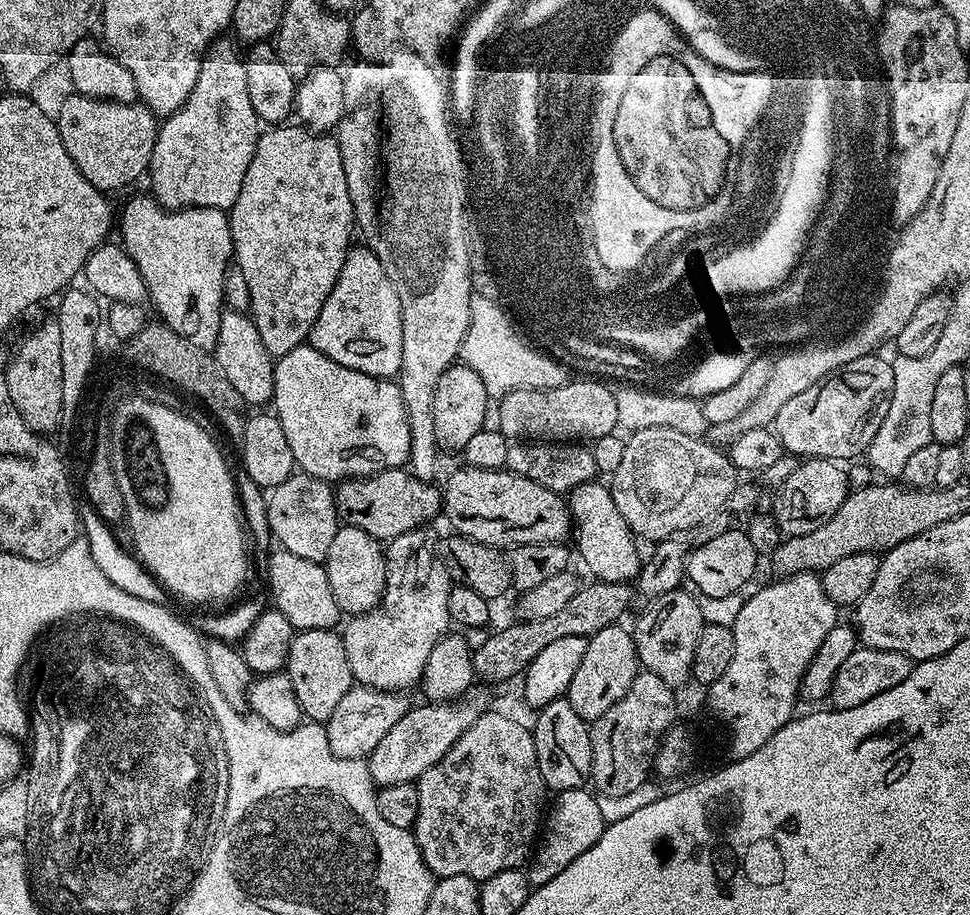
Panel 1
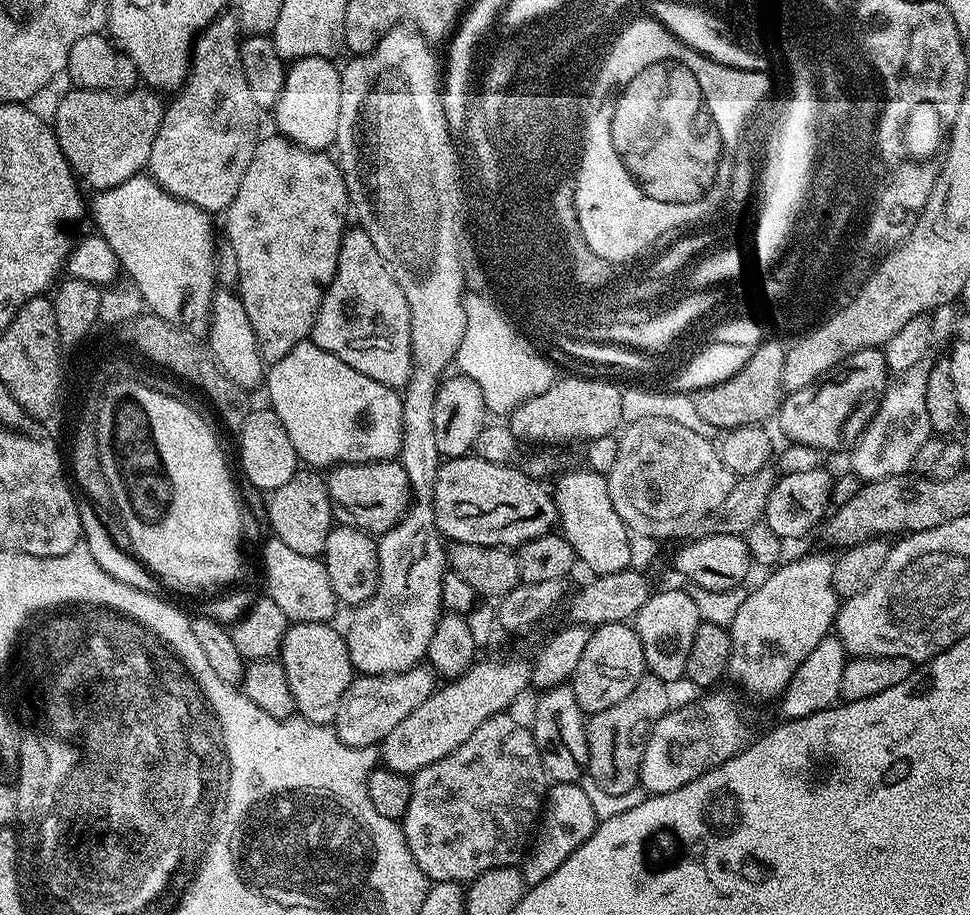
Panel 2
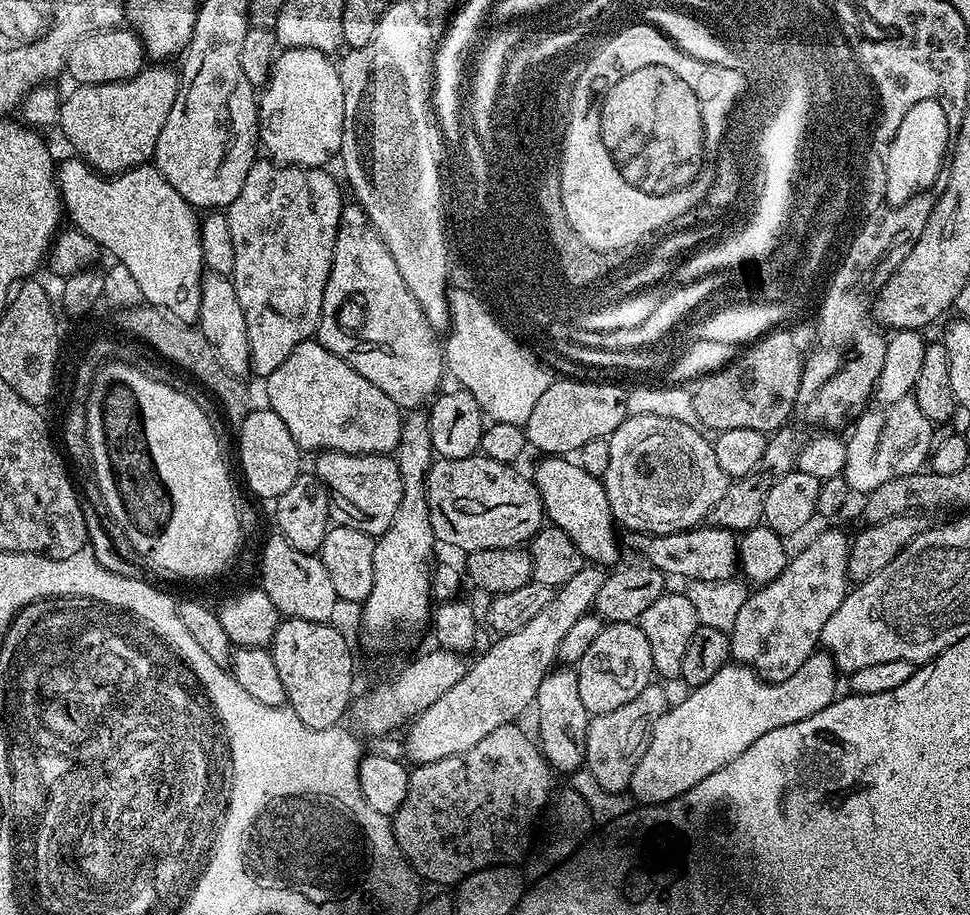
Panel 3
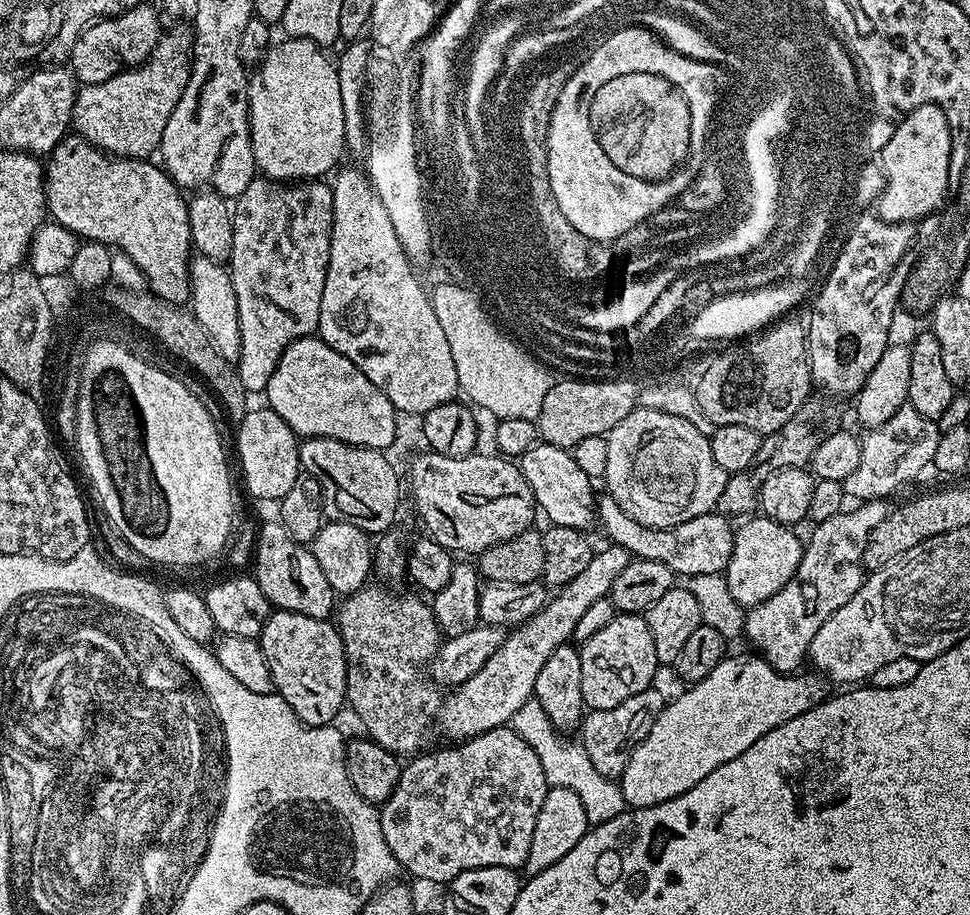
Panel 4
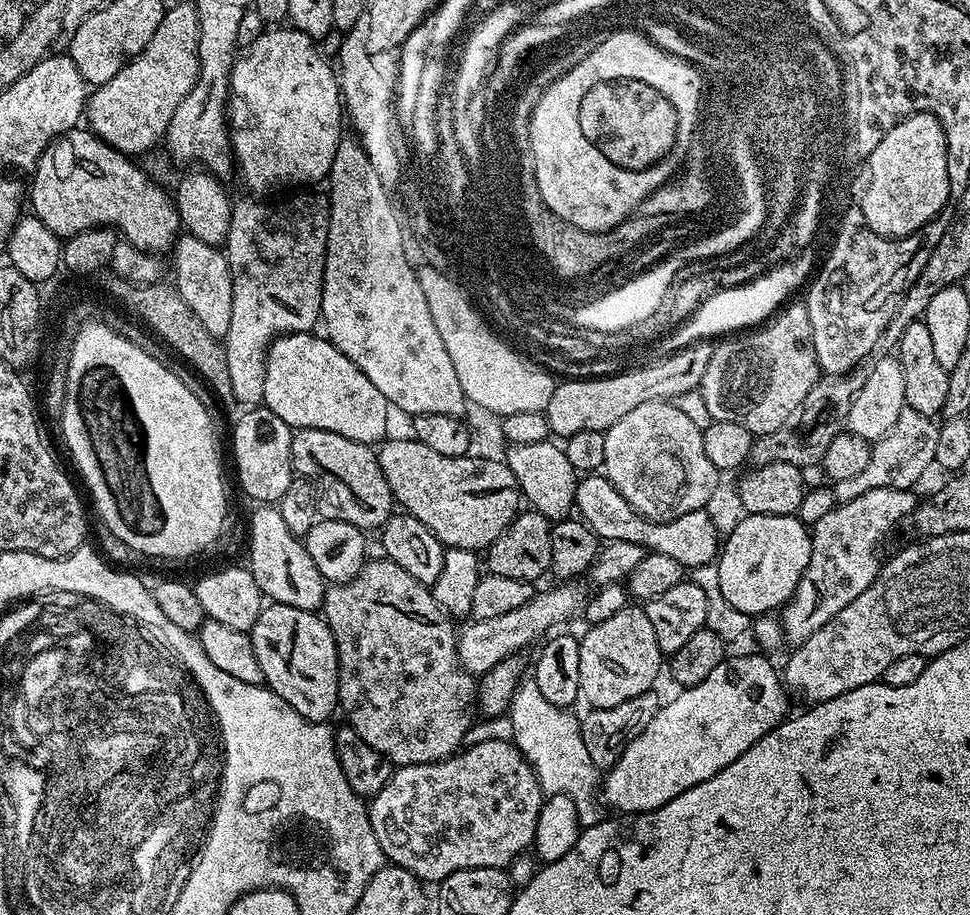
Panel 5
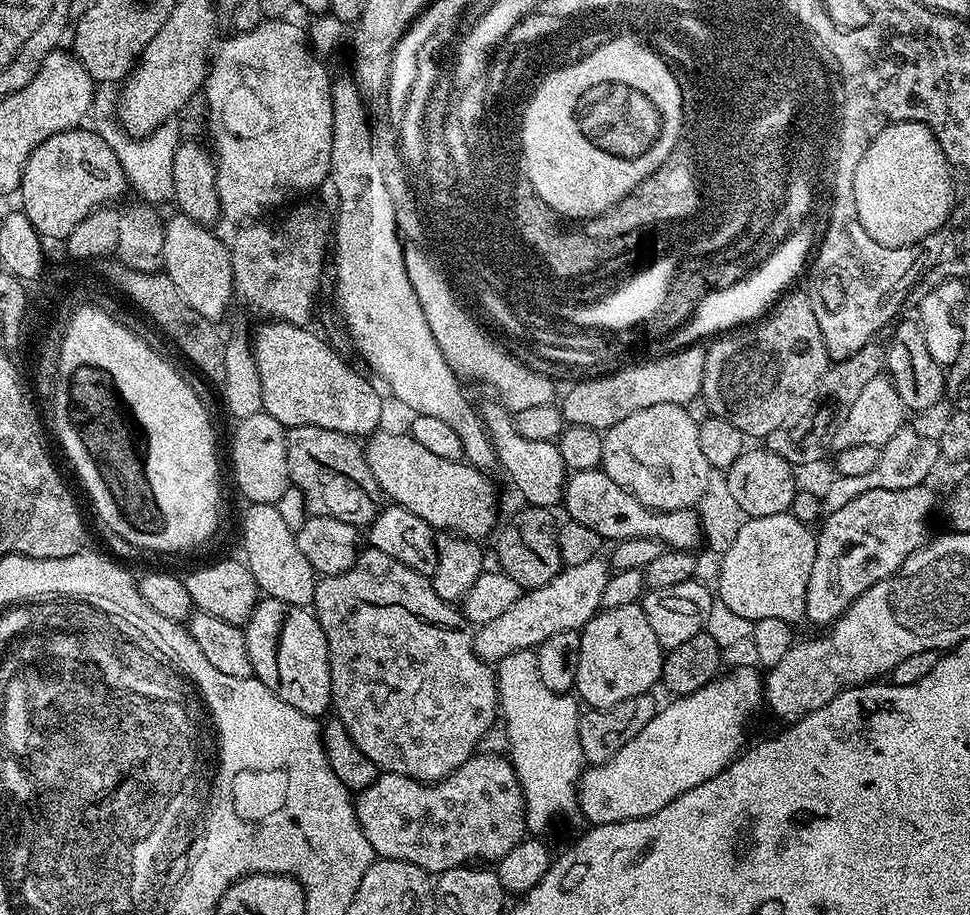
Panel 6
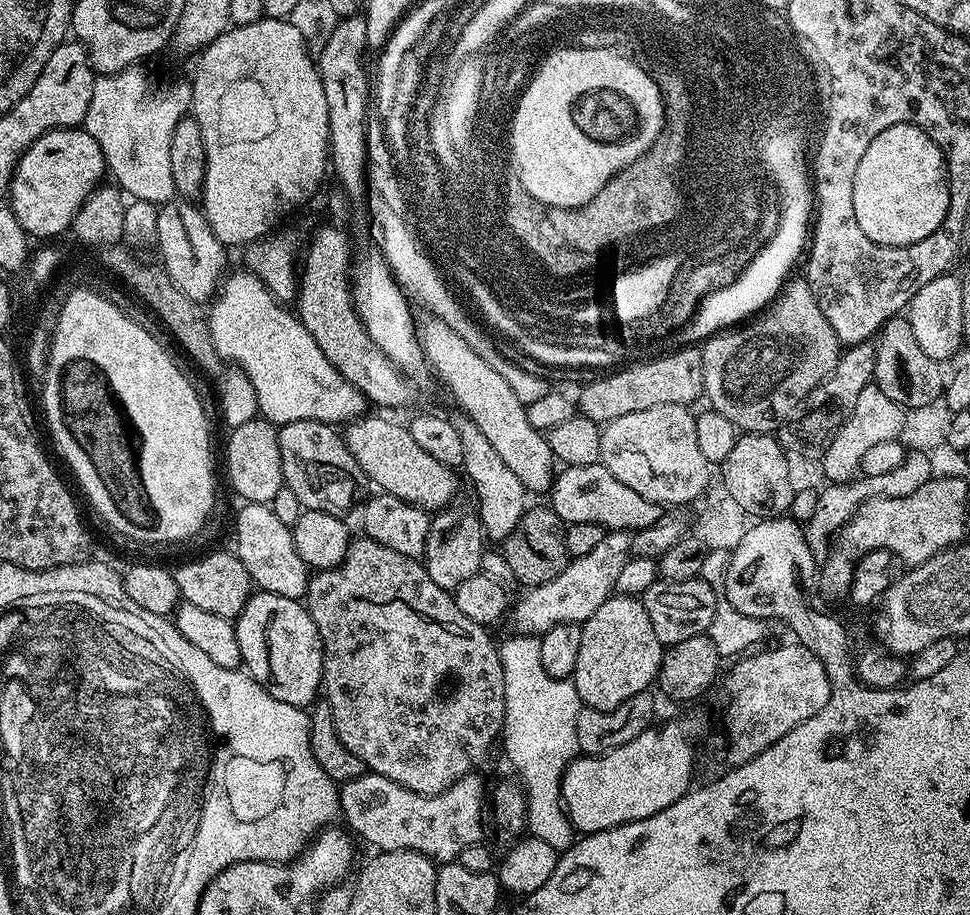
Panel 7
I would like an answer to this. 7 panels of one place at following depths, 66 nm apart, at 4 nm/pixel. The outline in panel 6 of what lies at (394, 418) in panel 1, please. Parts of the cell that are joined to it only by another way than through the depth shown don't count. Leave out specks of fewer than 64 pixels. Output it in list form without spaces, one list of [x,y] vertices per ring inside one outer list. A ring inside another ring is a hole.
[[[264,322],[252,340],[252,353],[262,382],[263,411],[268,412],[285,429],[303,424],[322,426],[322,430],[338,430],[347,436],[367,438],[381,427],[384,404],[376,388],[360,372],[355,372],[326,341],[311,332],[311,327],[299,324]]]

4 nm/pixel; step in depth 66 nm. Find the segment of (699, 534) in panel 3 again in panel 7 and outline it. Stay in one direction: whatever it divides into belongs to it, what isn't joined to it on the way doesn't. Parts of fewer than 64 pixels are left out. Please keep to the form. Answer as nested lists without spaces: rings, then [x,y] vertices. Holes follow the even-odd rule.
[[[604,464],[565,467],[553,479],[550,489],[550,507],[558,514],[565,525],[578,522],[594,522],[608,532],[634,534],[639,528],[654,526],[662,515],[661,505],[642,498],[642,494],[630,490],[630,486],[618,482]],[[564,472],[564,473],[563,473]]]

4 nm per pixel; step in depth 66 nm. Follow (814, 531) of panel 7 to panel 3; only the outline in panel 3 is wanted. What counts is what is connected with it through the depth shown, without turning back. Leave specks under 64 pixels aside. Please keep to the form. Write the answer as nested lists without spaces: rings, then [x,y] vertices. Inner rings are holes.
[[[911,396],[876,410],[880,412],[872,411],[865,411],[851,425],[852,437],[846,440],[848,450],[843,478],[853,493],[867,494],[884,482],[890,482],[890,478],[921,471],[933,450],[934,425],[918,410],[918,402]]]

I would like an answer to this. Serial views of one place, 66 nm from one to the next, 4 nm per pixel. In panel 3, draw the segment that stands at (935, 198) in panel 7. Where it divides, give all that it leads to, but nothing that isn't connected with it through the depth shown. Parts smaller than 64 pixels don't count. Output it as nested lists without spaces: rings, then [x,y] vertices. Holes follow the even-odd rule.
[[[930,99],[912,106],[886,149],[888,169],[886,201],[890,205],[905,204],[915,194],[931,189],[930,186],[935,182],[939,172],[941,175],[943,171],[951,138],[948,115],[940,103]]]

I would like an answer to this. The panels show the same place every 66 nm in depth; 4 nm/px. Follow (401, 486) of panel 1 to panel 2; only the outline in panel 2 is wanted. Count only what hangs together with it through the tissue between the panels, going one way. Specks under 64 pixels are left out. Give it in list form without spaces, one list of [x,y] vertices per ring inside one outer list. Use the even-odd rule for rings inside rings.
[[[399,459],[379,460],[369,464],[338,464],[327,473],[332,515],[345,528],[383,534],[404,519],[412,498],[406,470]]]

